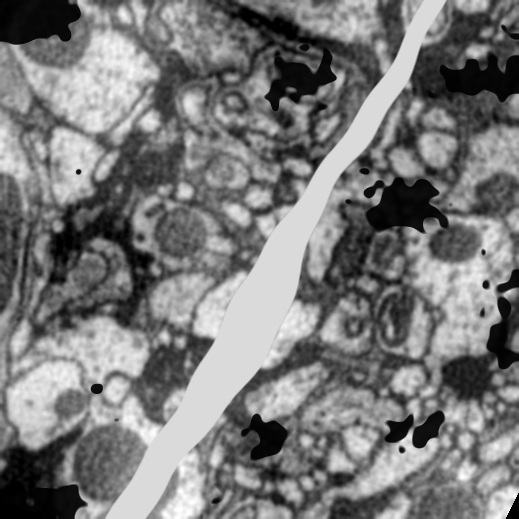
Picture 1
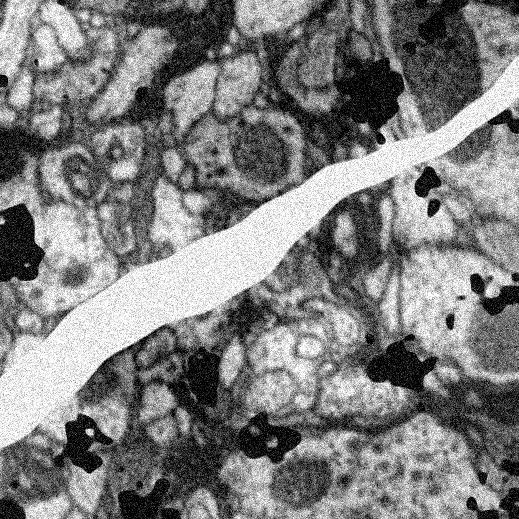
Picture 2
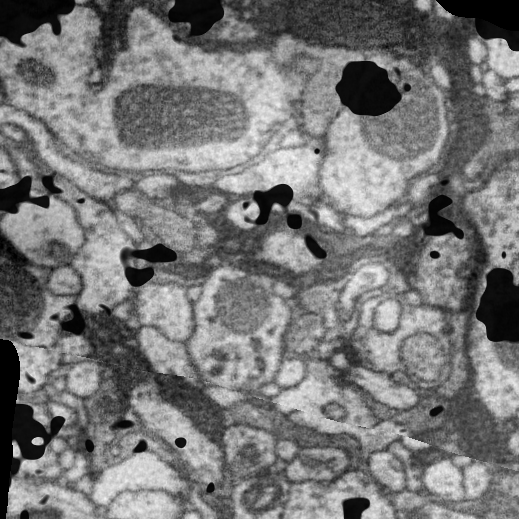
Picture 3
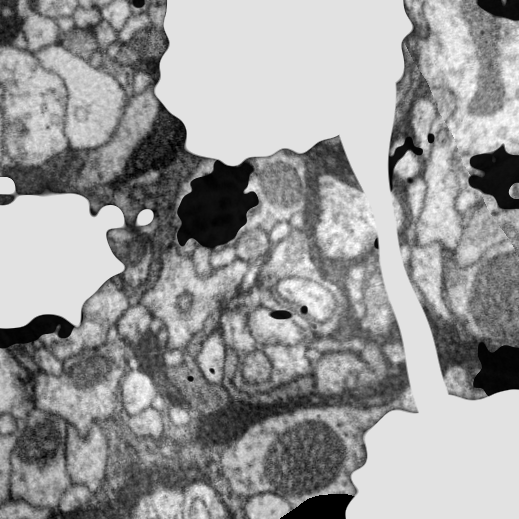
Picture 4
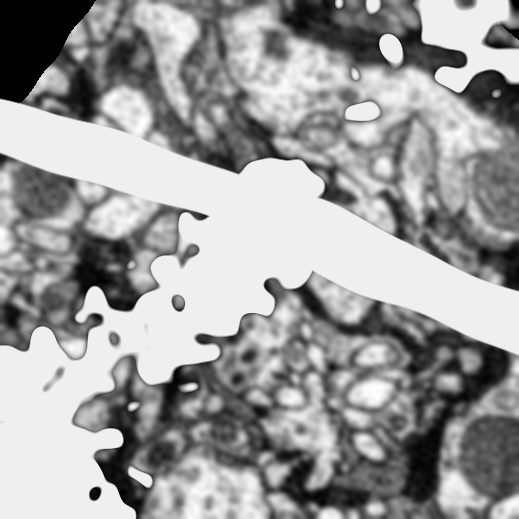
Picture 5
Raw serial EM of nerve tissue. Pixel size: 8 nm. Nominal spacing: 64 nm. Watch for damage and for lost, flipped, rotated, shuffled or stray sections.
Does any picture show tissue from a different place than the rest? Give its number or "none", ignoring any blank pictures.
none

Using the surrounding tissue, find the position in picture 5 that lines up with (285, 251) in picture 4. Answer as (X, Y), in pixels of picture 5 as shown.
(324, 342)

